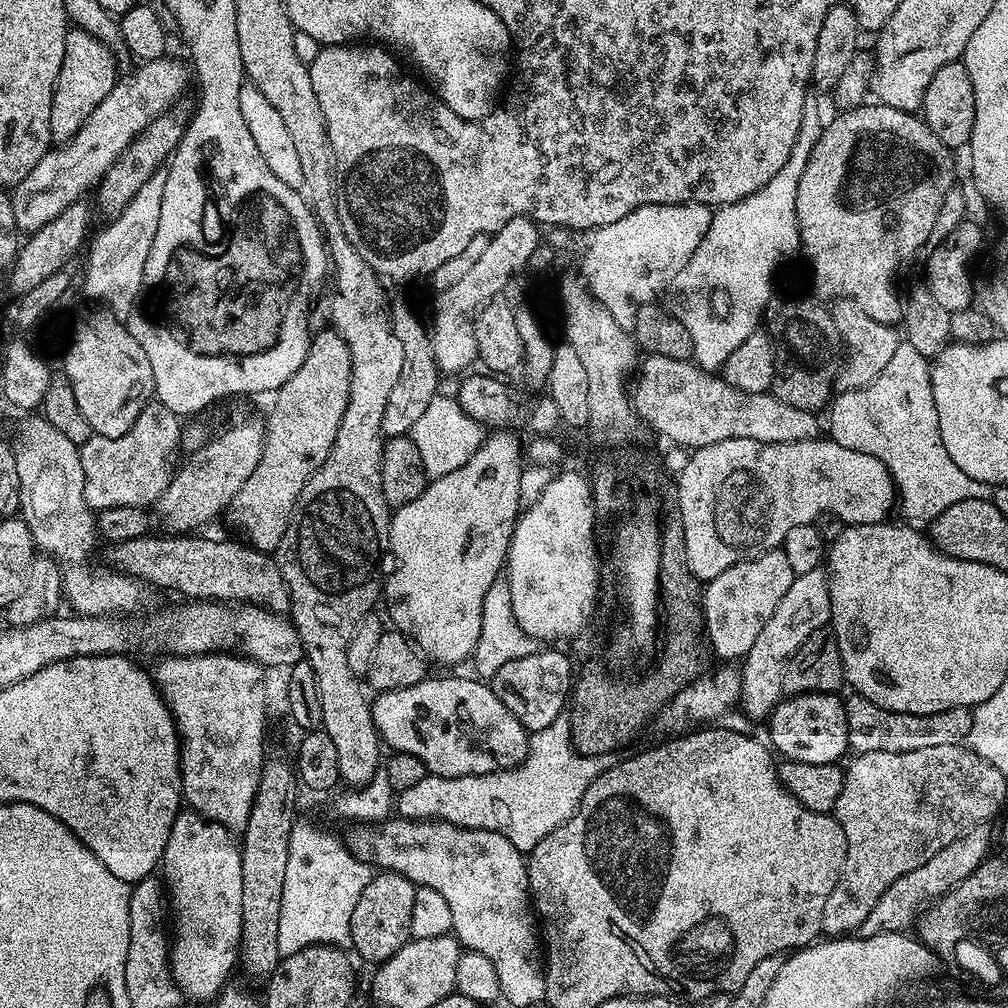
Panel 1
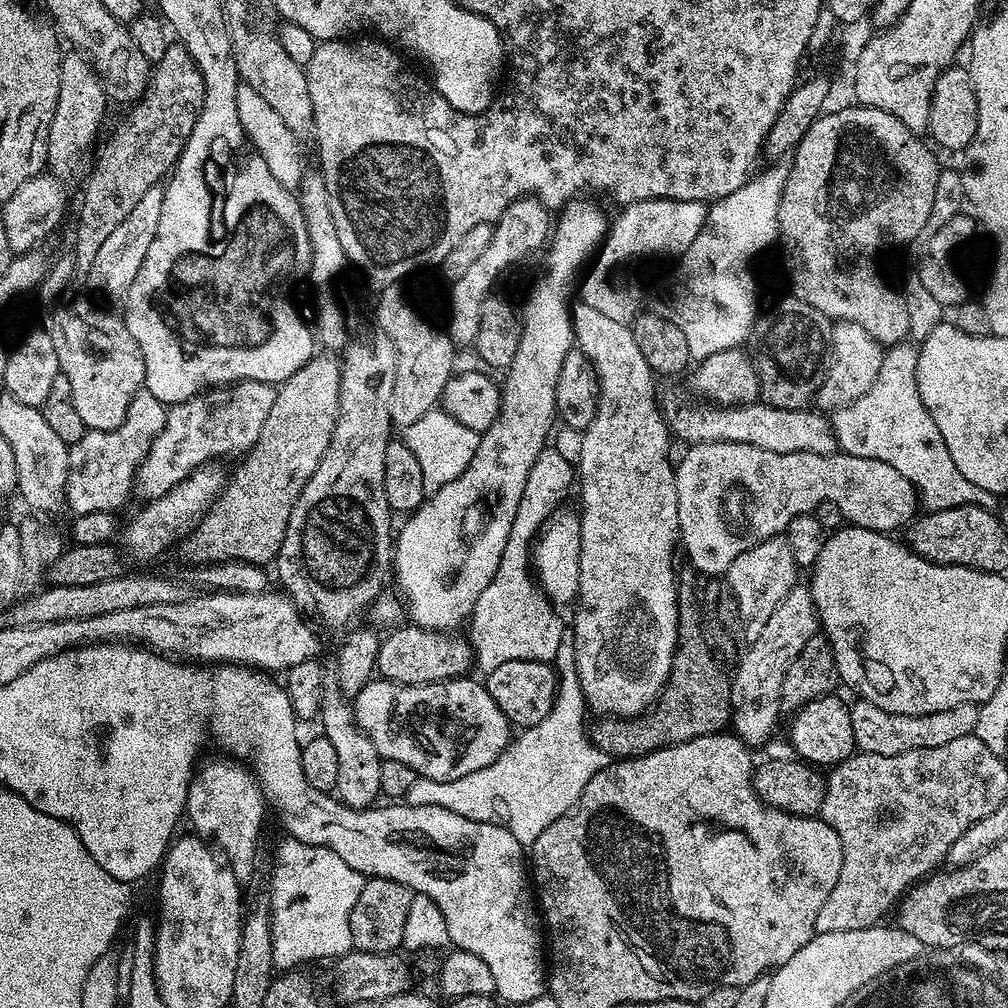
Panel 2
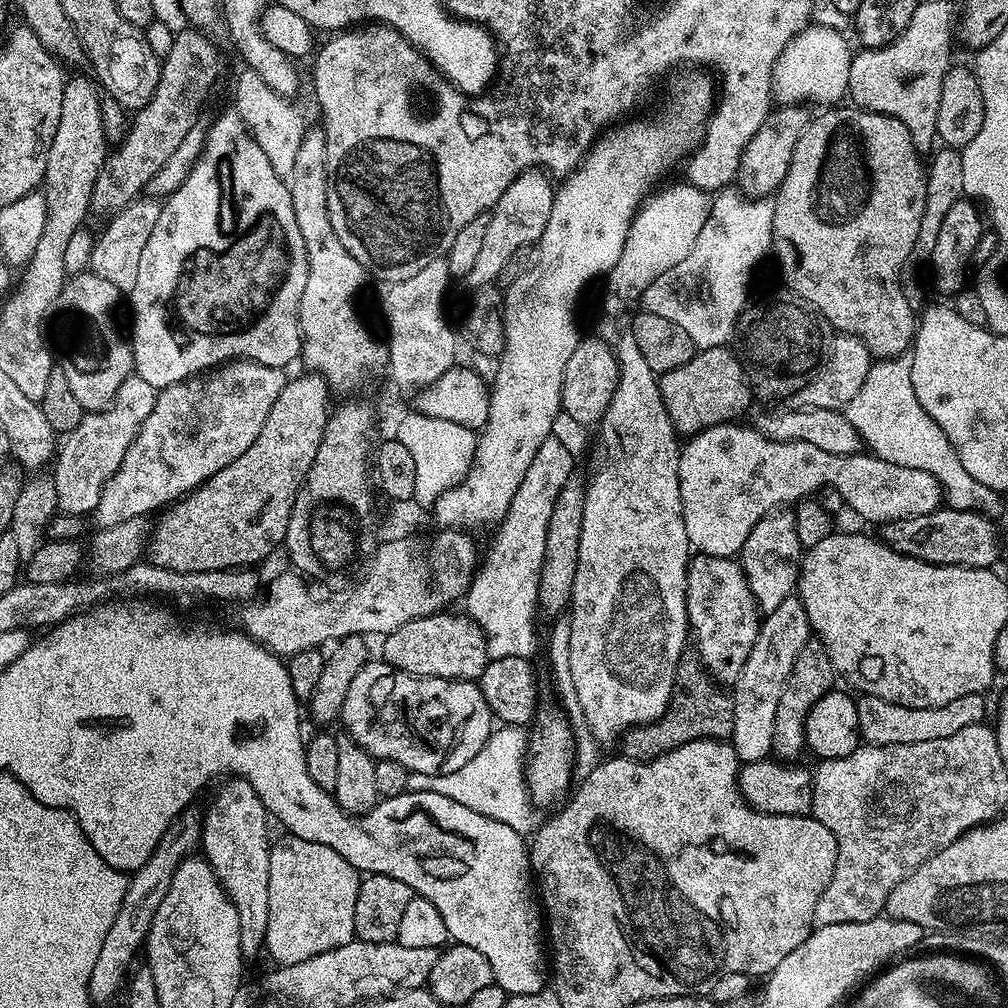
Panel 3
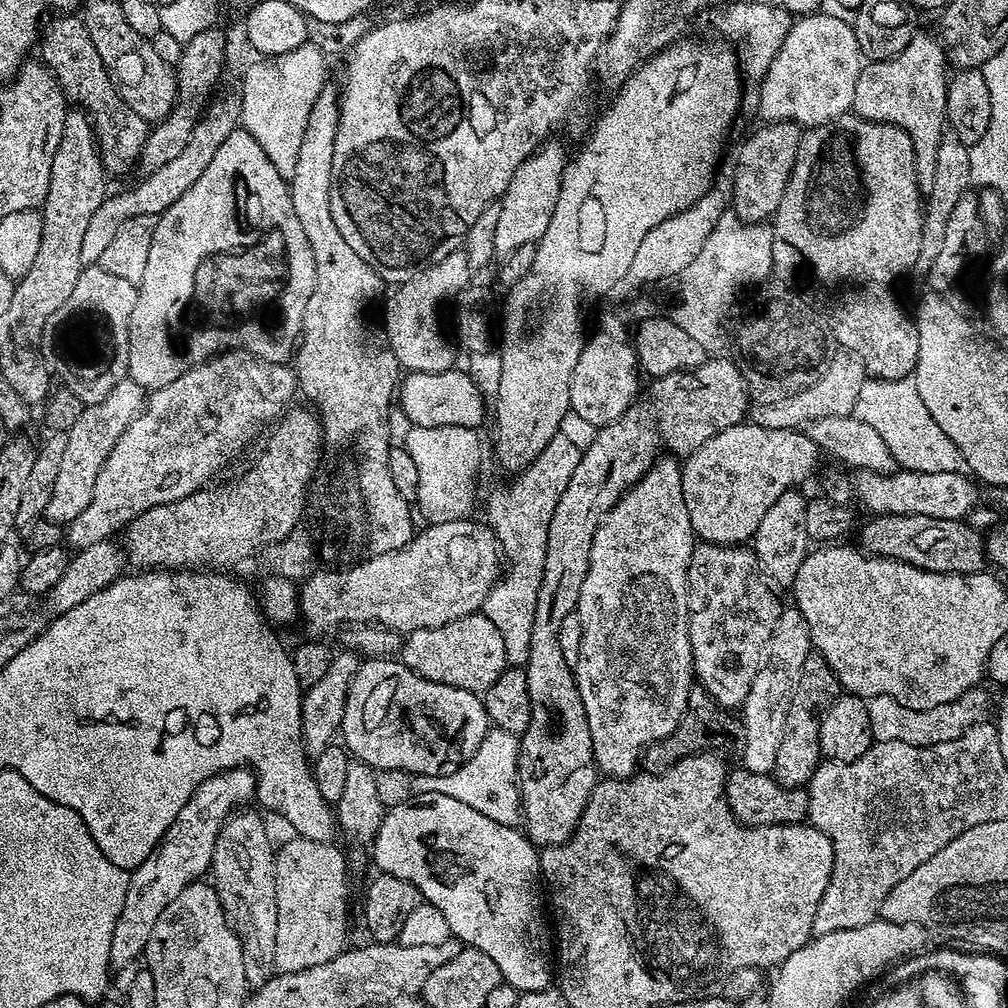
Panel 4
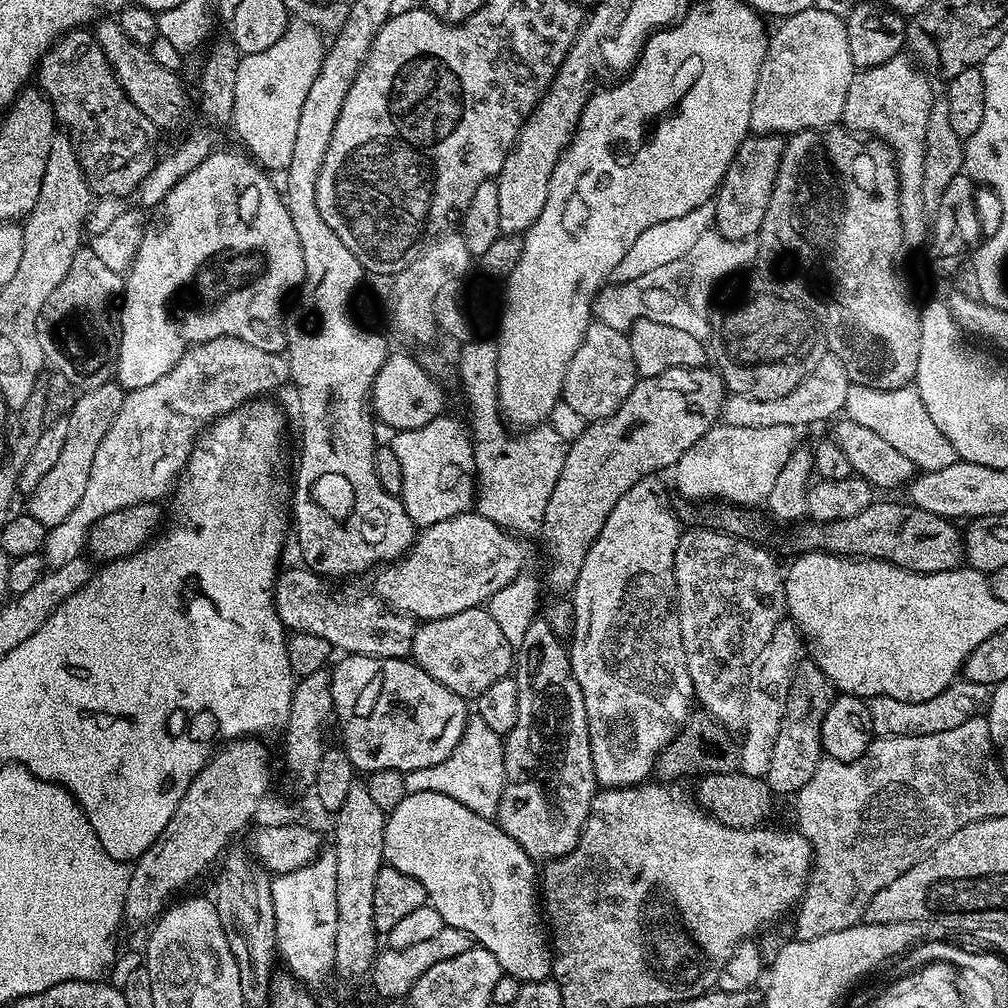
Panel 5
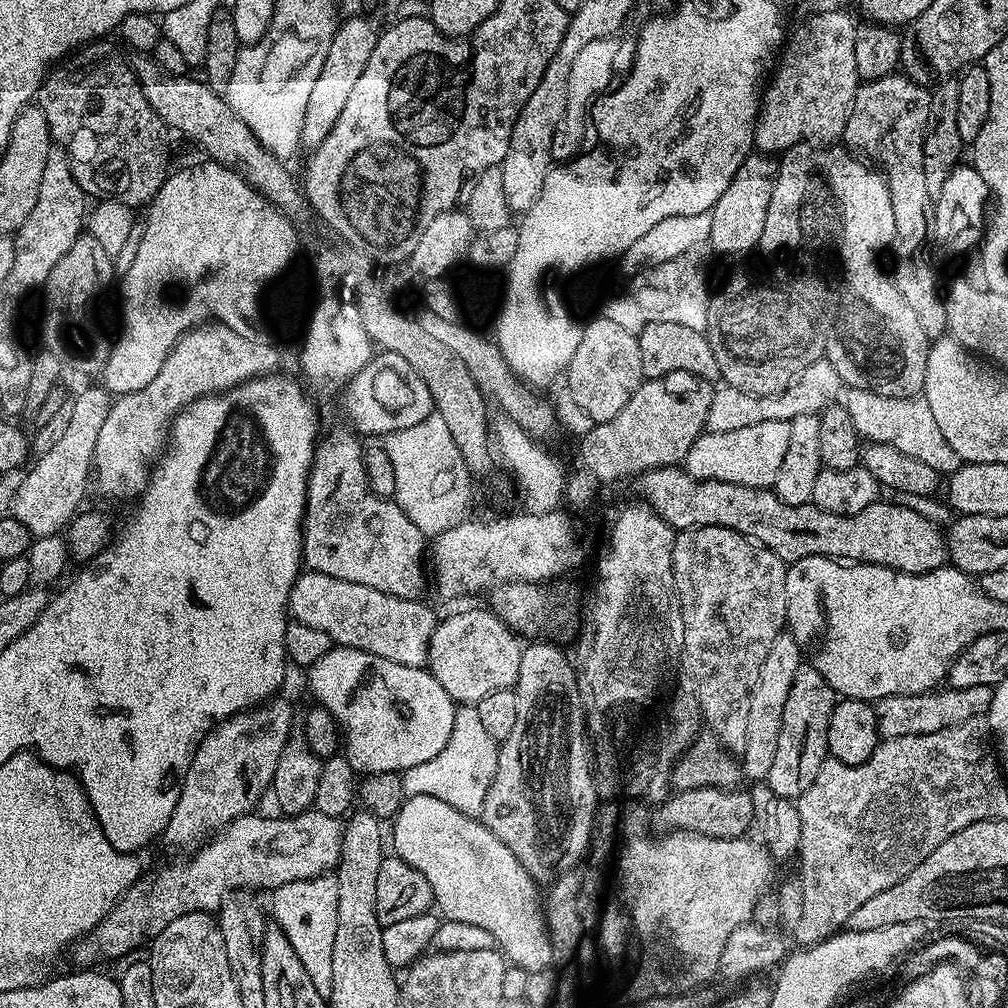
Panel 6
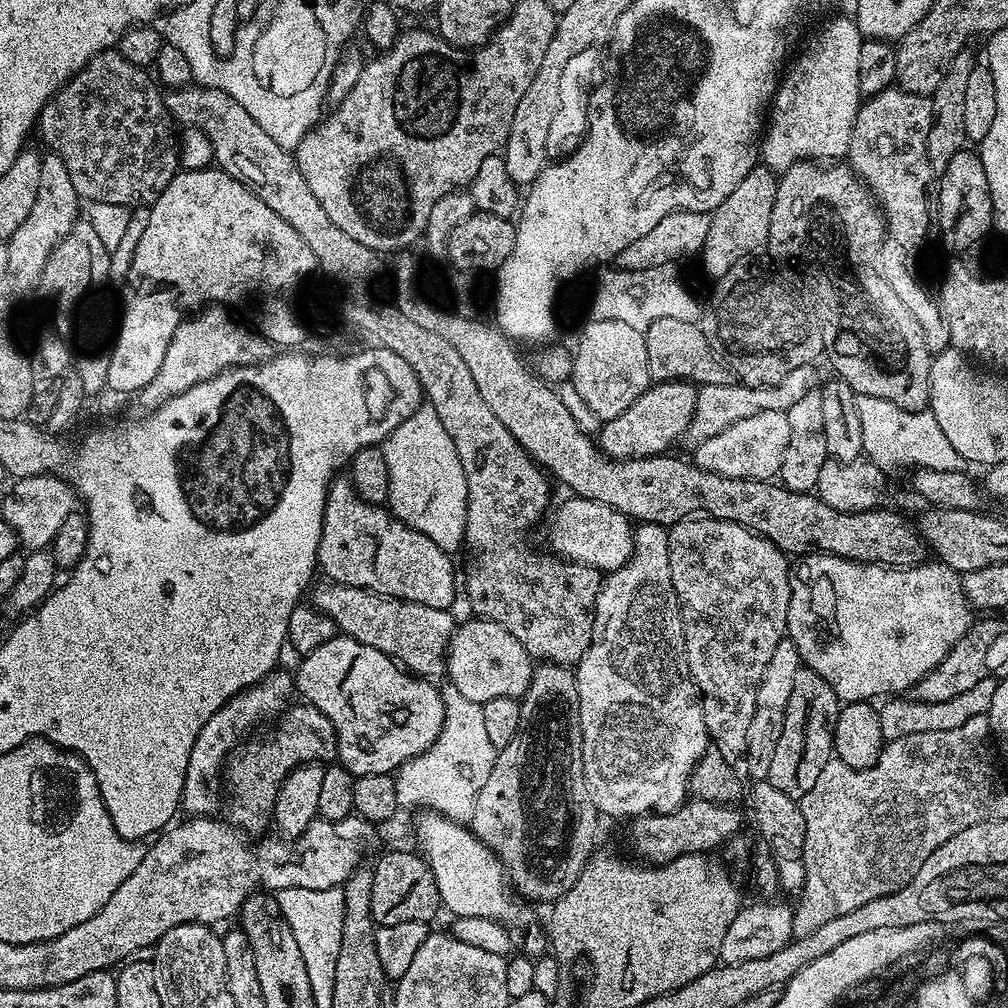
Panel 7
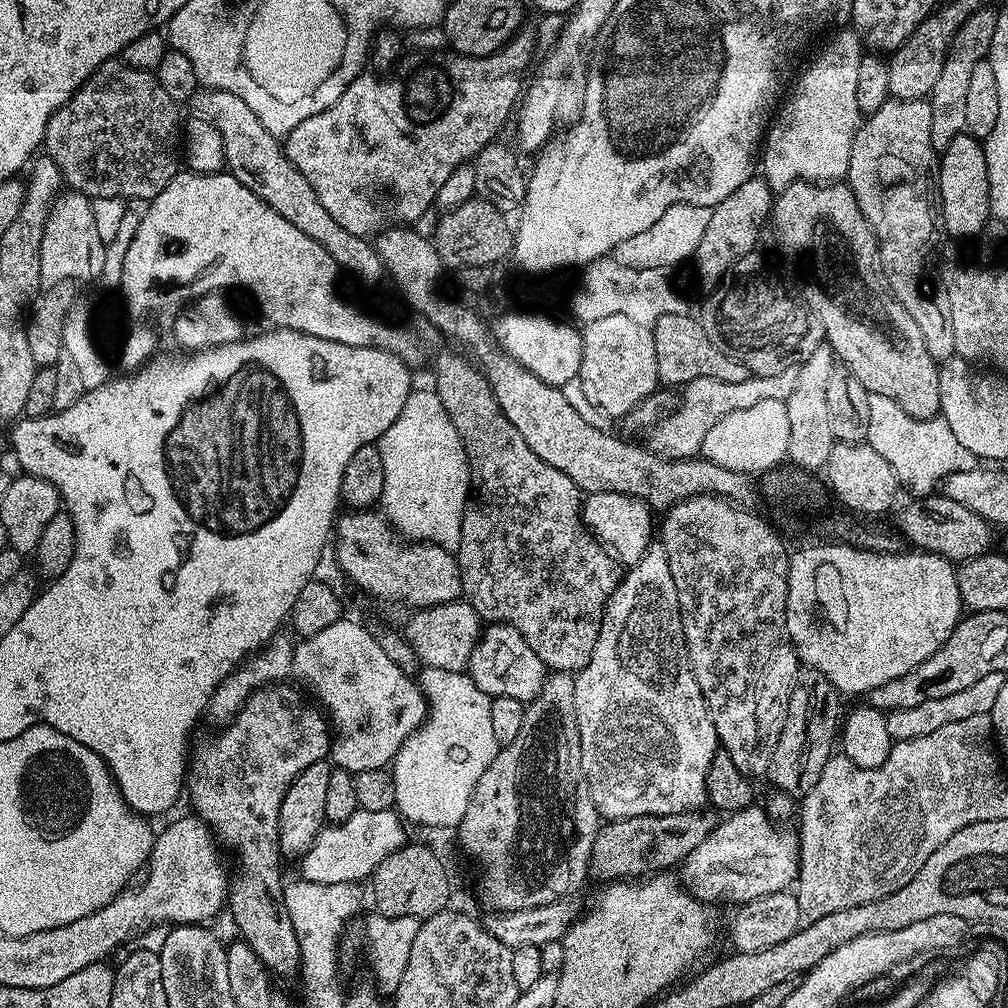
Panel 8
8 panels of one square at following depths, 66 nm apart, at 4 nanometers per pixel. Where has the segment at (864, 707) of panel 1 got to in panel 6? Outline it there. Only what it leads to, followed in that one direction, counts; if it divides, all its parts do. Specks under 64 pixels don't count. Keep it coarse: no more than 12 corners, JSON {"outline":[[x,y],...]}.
{"outline":[[993,685],[944,686],[874,704],[889,740],[987,716]]}

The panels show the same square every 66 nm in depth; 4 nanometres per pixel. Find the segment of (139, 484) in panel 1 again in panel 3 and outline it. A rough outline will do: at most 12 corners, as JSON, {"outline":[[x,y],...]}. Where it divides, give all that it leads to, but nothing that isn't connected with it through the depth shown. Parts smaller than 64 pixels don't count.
{"outline":[[128,375],[54,456],[56,507],[84,518],[122,466],[157,389]]}

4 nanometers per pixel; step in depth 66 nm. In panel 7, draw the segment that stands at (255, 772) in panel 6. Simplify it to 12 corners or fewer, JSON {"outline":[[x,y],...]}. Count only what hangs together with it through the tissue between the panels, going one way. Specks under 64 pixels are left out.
{"outline":[[291,671],[269,672],[202,726],[180,799],[189,817],[221,807],[229,752],[294,696]]}

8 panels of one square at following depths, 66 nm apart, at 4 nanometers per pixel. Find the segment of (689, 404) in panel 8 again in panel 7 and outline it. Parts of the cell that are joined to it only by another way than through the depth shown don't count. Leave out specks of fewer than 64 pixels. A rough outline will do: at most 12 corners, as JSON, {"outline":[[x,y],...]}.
{"outline":[[812,364],[774,386],[703,385],[682,437],[695,446],[766,410],[787,412],[816,384]]}

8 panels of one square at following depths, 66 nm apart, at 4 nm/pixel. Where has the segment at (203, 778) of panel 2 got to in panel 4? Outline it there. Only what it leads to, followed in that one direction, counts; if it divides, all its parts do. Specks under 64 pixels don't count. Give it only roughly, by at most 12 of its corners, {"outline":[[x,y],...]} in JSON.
{"outline":[[261,813],[217,834],[210,883],[249,989],[273,975],[274,844]]}

